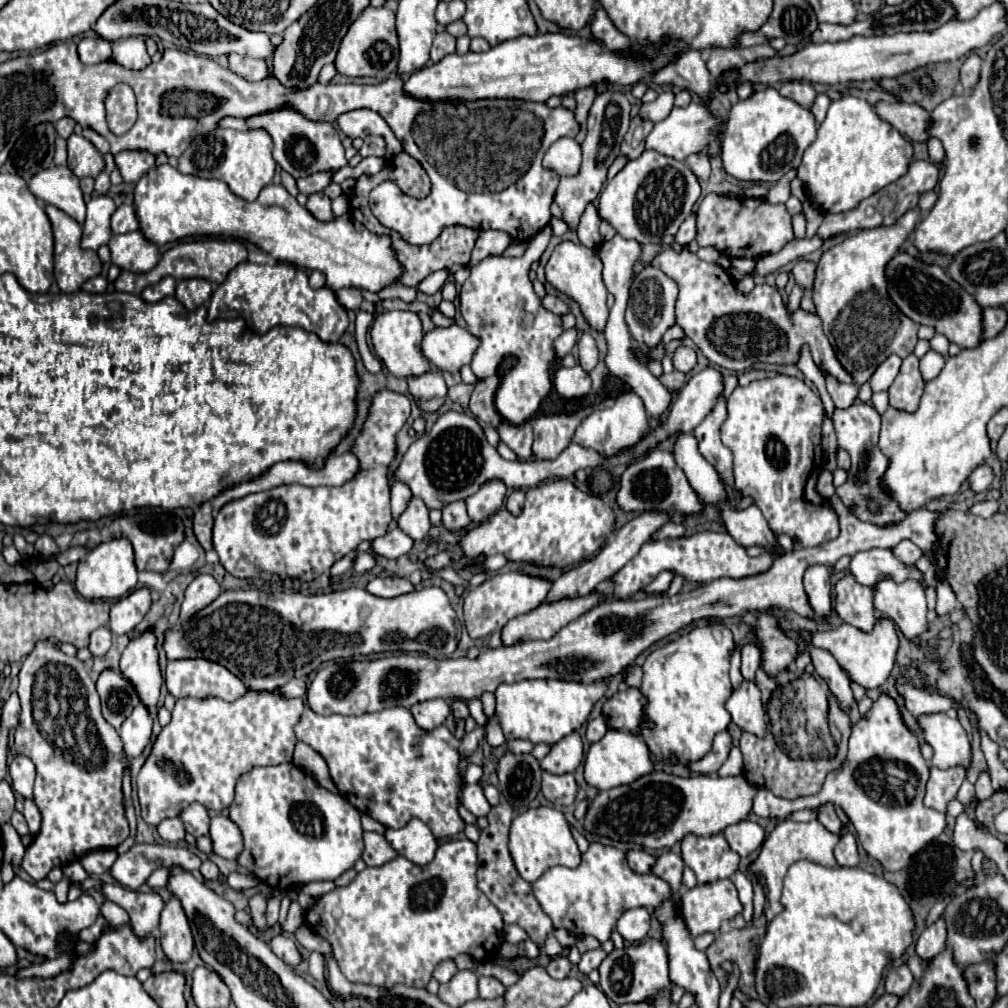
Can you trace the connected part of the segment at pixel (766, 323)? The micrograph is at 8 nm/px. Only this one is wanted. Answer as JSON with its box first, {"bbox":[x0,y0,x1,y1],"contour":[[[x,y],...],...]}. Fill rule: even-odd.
{"bbox":[650,245,854,383],"contour":[[[684,245],[682,251],[674,251],[672,247],[664,249],[650,265],[662,269],[678,283],[680,293],[676,299],[676,323],[684,329],[686,337],[690,337],[718,367],[748,371],[756,363],[796,363],[800,345],[808,343],[818,367],[828,367],[828,371],[832,371],[832,375],[836,375],[842,383],[854,381],[852,375],[840,365],[828,337],[824,335],[820,317],[802,309],[788,313],[780,293],[774,287],[756,285],[750,295],[740,295],[726,269],[714,263],[704,263],[688,249],[688,245]]]}

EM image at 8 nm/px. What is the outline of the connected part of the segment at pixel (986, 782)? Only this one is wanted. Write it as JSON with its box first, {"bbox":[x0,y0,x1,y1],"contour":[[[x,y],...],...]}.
{"bbox":[974,771,994,801],"contour":[[[982,771],[982,773],[978,775],[978,779],[976,779],[974,785],[976,785],[976,799],[978,799],[978,801],[984,801],[984,799],[990,799],[990,797],[992,797],[994,789],[992,789],[988,771]]]}

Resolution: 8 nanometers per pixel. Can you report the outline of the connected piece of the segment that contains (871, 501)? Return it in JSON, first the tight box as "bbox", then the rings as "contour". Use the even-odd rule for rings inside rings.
{"bbox":[832,401,906,523],"contour":[[[856,401],[854,405],[846,409],[834,409],[832,415],[836,437],[840,449],[846,449],[852,457],[852,469],[848,475],[848,481],[836,489],[836,495],[842,497],[842,501],[850,507],[856,503],[856,509],[852,511],[860,521],[870,521],[870,523],[896,523],[904,519],[906,511],[900,511],[898,503],[894,499],[888,499],[888,495],[880,495],[880,475],[884,475],[884,455],[880,455],[880,449],[876,447],[878,443],[878,433],[880,433],[880,415],[878,411],[862,401]]]}

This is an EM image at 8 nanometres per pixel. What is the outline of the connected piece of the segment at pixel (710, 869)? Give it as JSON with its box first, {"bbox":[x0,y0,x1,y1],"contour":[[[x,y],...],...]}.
{"bbox":[682,833,740,883],"contour":[[[722,833],[710,837],[686,835],[682,841],[682,859],[694,871],[698,883],[710,883],[736,873],[740,855],[736,855]]]}

